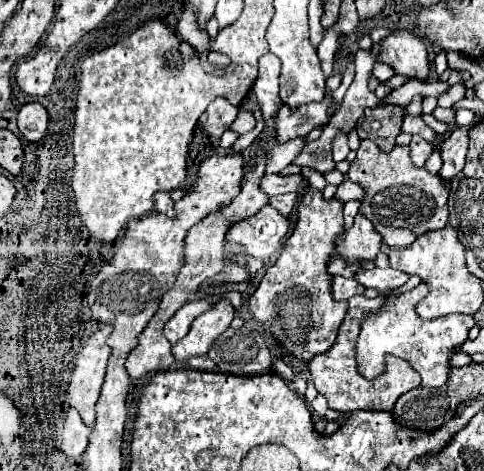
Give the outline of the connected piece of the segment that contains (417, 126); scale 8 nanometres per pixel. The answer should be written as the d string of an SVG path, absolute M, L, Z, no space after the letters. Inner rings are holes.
M404 115L404 121L402 121L402 131L404 133L410 133L410 135L420 135L424 137L428 143L432 143L434 147L438 145L436 143L436 133L422 121L422 117L412 117L412 115Z

